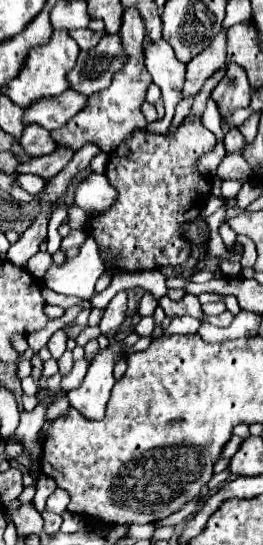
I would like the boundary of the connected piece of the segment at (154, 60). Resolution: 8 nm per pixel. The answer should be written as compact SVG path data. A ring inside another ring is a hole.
M165 40L147 42L145 46L145 68L153 76L153 82L161 88L161 99L165 107L165 116L147 125L147 130L158 134L168 134L175 106L179 104L179 88L183 86L185 64L181 64L171 46Z

